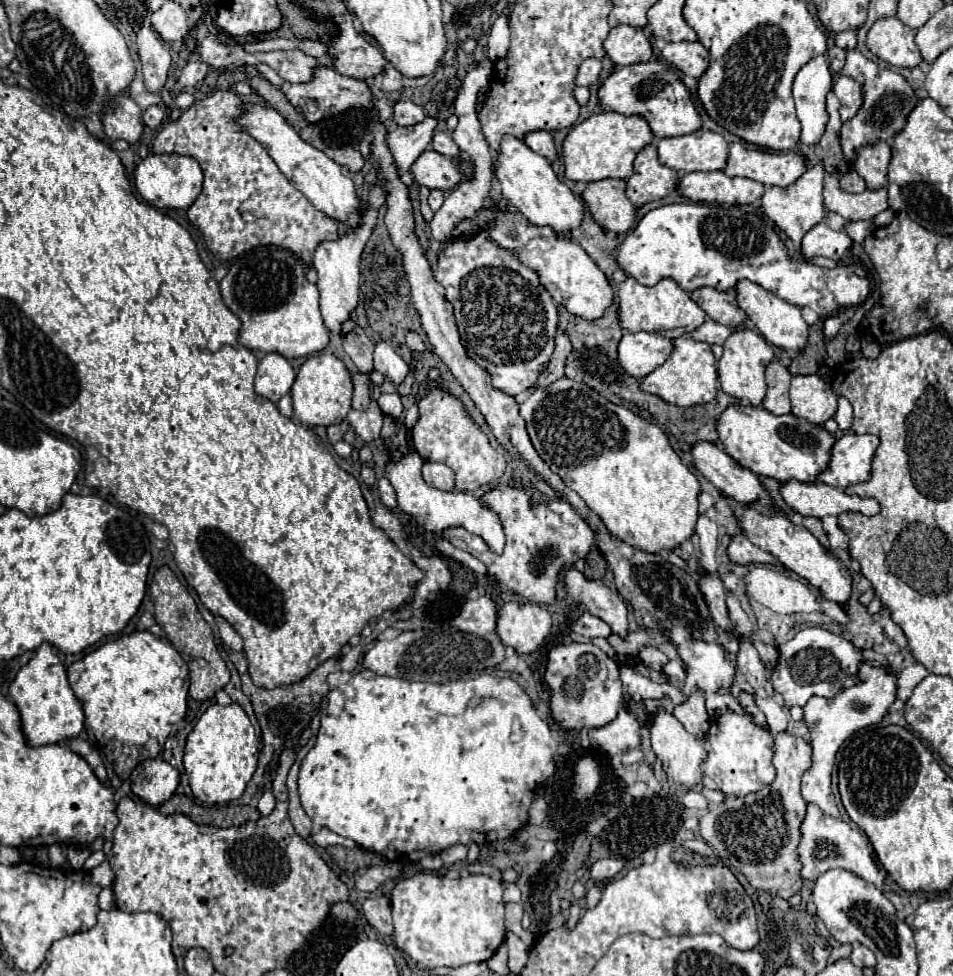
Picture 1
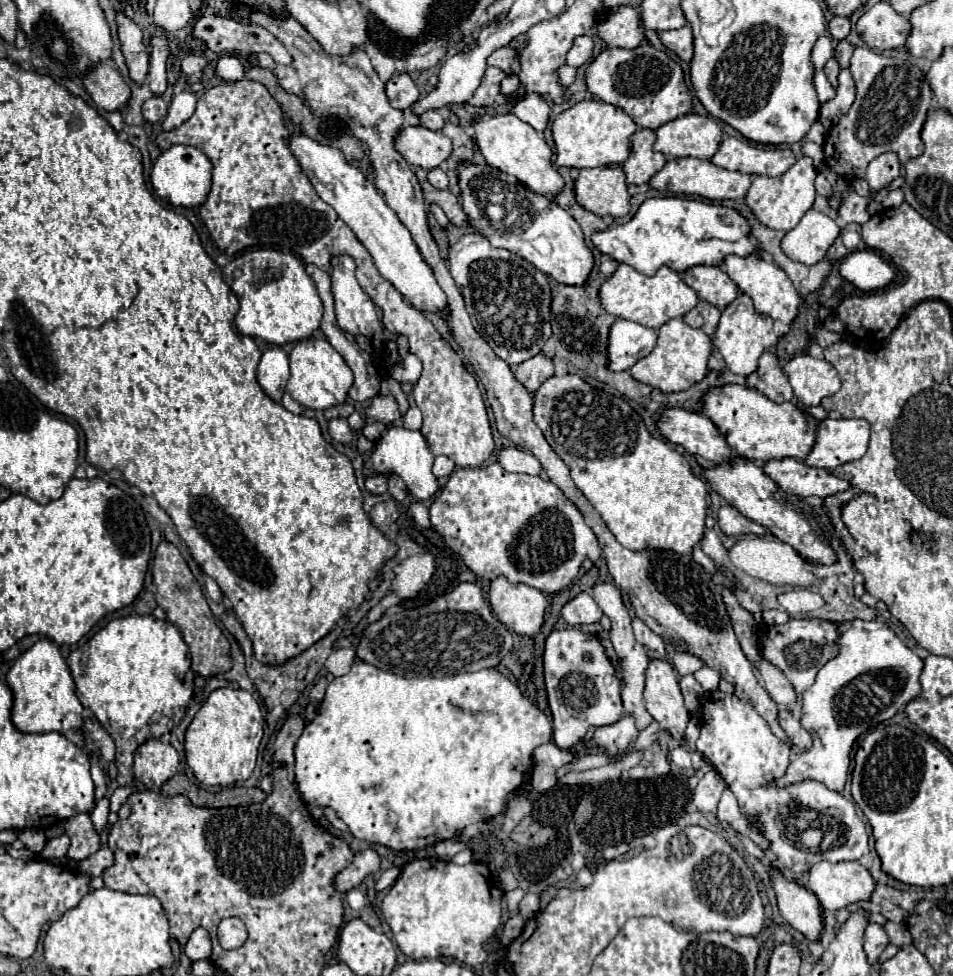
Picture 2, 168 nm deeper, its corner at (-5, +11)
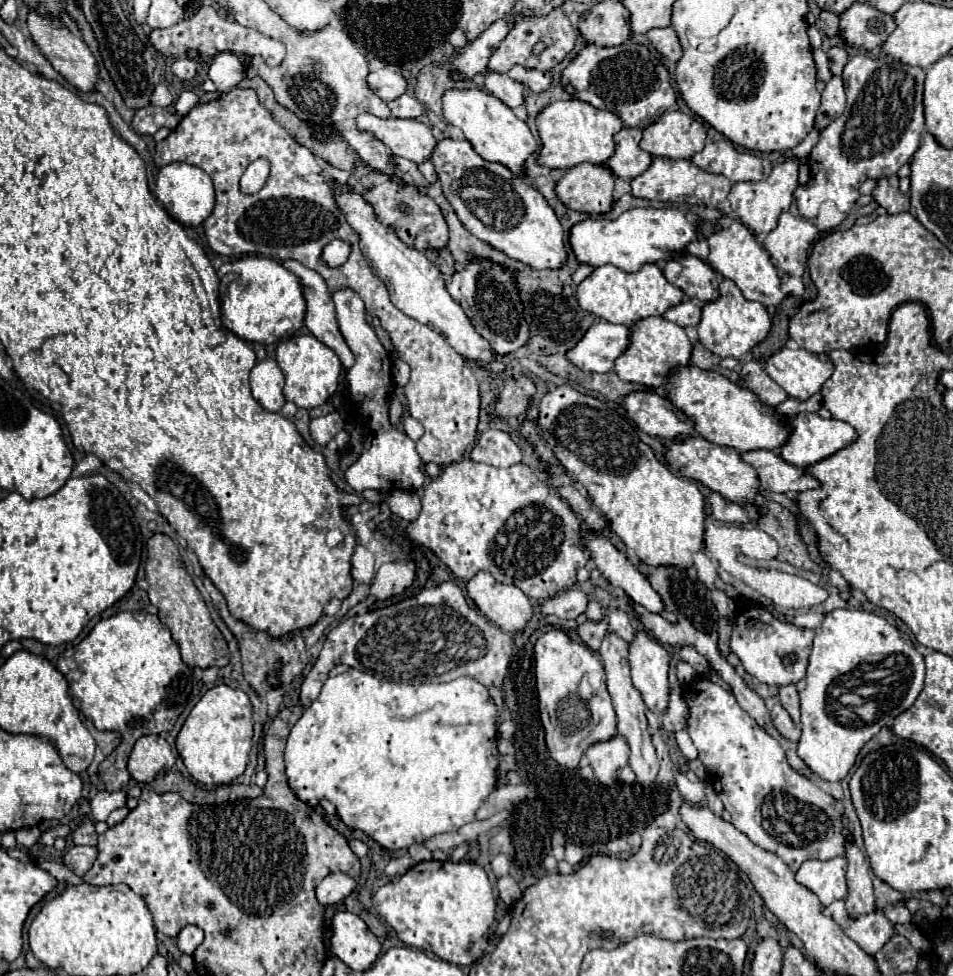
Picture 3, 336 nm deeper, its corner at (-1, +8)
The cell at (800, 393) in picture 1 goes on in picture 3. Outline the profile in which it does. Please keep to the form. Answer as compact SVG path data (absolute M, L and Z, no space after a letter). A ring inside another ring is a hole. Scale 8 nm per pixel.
M780 348L764 362L766 374L782 386L788 396L806 400L832 376L834 364L828 354L812 354L804 348Z

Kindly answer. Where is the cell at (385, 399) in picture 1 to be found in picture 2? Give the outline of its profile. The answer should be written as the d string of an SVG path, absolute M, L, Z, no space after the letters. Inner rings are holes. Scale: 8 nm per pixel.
M376 395L372 405L368 407L368 421L366 423L382 421L386 425L392 425L400 419L402 419L402 413L398 409L396 399L392 395Z

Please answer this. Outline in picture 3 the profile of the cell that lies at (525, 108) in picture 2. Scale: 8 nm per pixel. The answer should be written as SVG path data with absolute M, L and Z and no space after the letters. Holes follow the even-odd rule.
M486 68L484 82L486 82L486 90L498 96L506 106L516 108L524 104L524 92L526 92L524 84L508 78L508 74L500 74L500 72Z

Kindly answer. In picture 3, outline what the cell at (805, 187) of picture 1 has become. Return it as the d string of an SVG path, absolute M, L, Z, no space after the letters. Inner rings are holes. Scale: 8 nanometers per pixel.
M784 160L784 162L780 162L780 164L776 164L772 168L772 174L766 180L760 180L760 182L736 182L736 184L732 184L730 194L728 194L730 210L752 232L768 234L772 228L776 228L776 220L778 220L780 212L788 210L788 206L792 204L792 200L794 200L792 192L796 188L798 188L798 164L792 162L792 160Z

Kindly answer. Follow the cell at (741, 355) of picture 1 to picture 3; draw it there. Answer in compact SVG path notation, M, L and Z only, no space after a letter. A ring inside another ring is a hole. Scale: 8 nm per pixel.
M724 278L720 282L720 296L702 306L702 316L700 316L700 324L698 324L698 340L702 346L706 346L710 352L718 354L720 358L726 358L726 356L742 358L760 340L766 338L770 326L772 326L772 322L770 322L766 308L760 302L746 300L734 282Z

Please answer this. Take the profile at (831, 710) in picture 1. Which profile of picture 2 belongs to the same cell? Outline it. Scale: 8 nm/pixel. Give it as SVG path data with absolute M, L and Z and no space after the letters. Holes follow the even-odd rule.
M852 621L852 623L840 623L838 625L842 637L840 637L840 653L828 661L828 665L824 665L818 675L816 675L816 683L804 693L802 699L802 725L812 733L812 747L806 753L800 755L792 755L790 767L786 769L786 773L780 779L772 779L770 787L778 787L784 789L788 785L794 783L802 783L802 781L820 781L824 783L830 791L840 793L844 789L846 777L848 777L848 765L850 765L850 751L854 741L868 731L870 727L894 717L900 709L904 709L918 693L920 693L920 683L918 677L922 673L922 659L918 659L914 655L912 649L908 649L898 635L884 623L878 621Z

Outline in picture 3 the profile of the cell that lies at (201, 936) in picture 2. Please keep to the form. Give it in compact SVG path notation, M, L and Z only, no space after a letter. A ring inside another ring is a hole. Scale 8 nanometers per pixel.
M184 926L178 934L176 946L180 948L180 952L184 954L192 954L204 940L204 932L198 926Z

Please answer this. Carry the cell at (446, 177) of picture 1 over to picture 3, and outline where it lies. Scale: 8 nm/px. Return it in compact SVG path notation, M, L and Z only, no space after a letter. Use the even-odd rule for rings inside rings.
M364 112L364 114L360 114L360 116L356 118L356 124L358 124L358 130L368 132L368 134L372 134L374 138L378 138L380 142L384 142L386 148L388 148L392 154L402 156L402 158L408 158L408 160L412 160L412 162L416 162L416 164L428 160L430 154L432 154L432 148L436 146L436 138L432 136L430 126L426 126L424 122L414 120L414 118L378 118L378 116L374 116L374 114Z

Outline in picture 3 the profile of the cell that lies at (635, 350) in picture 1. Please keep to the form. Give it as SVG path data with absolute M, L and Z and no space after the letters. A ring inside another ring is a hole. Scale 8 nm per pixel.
M610 322L592 324L586 334L566 352L566 358L586 372L610 372L616 356L628 348L628 328Z

